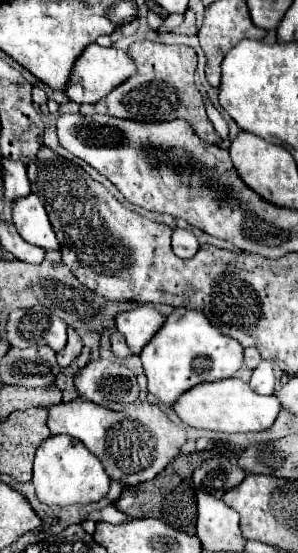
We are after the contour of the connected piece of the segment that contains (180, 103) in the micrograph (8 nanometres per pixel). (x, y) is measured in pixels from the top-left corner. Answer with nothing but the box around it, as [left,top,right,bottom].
[80,41,222,145]

